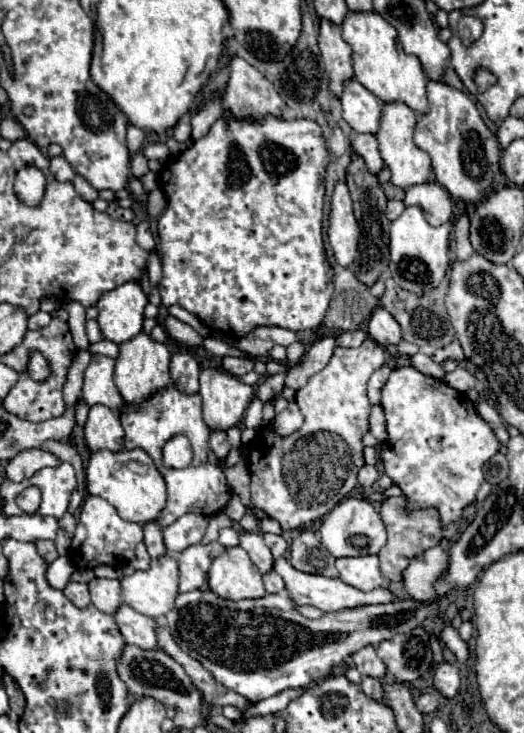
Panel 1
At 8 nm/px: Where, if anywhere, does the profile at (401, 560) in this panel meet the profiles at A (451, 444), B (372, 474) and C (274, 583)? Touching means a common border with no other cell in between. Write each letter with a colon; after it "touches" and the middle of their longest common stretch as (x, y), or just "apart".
A: touches (421, 510)
B: apart
C: apart

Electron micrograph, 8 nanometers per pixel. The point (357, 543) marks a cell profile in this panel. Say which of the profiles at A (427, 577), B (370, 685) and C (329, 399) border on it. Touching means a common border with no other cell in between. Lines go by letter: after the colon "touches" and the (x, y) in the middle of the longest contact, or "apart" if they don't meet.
A: apart
B: apart
C: touches (333, 508)

